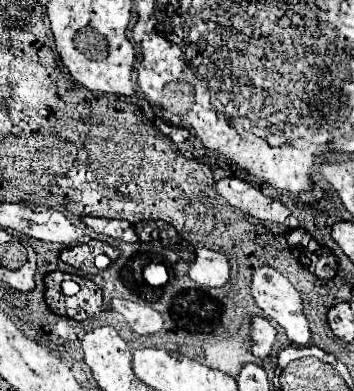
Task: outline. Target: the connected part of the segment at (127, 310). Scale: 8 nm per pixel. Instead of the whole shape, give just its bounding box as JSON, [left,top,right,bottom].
[109,299,163,335]

